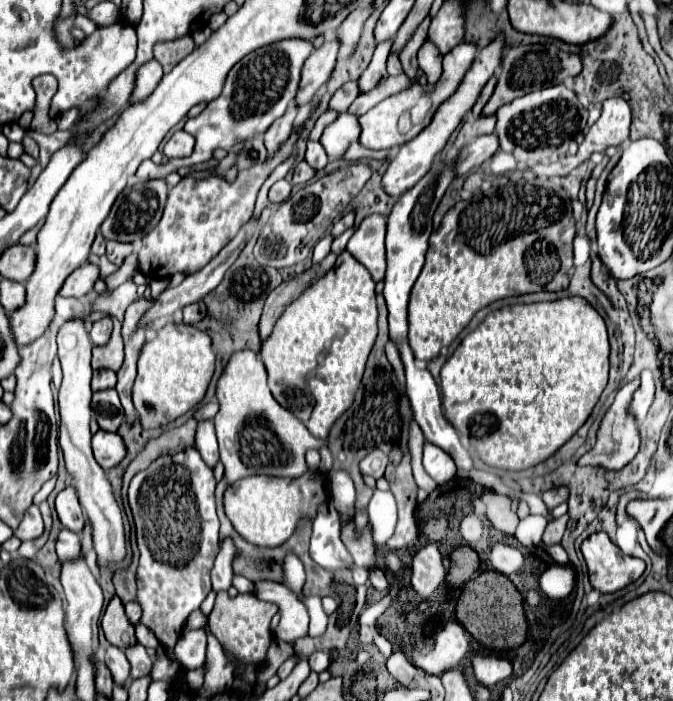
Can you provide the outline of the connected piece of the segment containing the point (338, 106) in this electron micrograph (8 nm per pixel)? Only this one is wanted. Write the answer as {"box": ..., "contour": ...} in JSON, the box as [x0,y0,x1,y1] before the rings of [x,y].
{"box":[330,81,360,113],"contour":[[[348,81],[348,83],[344,83],[344,85],[334,93],[334,97],[330,99],[330,109],[342,113],[342,111],[348,109],[348,105],[350,105],[358,95],[360,95],[358,81]]]}

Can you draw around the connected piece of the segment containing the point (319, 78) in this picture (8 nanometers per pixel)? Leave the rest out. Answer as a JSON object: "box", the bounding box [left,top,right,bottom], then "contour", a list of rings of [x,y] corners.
{"box":[296,37,340,105],"contour":[[[336,37],[324,41],[322,47],[314,49],[312,55],[306,59],[304,69],[302,69],[302,81],[300,81],[300,89],[296,95],[296,105],[304,105],[310,103],[316,93],[320,91],[320,87],[330,79],[334,65],[336,65],[336,55],[340,49],[340,41]]]}

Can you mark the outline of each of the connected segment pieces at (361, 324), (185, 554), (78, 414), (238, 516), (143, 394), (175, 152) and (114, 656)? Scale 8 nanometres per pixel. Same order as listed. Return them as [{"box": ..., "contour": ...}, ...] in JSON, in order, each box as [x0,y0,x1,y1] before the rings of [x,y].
[{"box":[260,251,376,439],"contour":[[[344,251],[326,275],[284,309],[272,333],[262,341],[260,357],[268,369],[272,395],[318,439],[328,439],[332,423],[354,401],[376,339],[376,315],[374,281],[368,269]]]},{"box":[128,447,218,661],"contour":[[[186,447],[176,455],[164,455],[150,463],[144,471],[136,473],[128,487],[128,503],[132,509],[132,519],[136,525],[136,541],[138,541],[138,569],[136,583],[138,595],[136,601],[142,607],[142,623],[158,637],[158,641],[170,653],[170,659],[176,661],[172,649],[182,633],[182,627],[192,611],[200,607],[200,603],[210,593],[210,571],[212,563],[218,555],[218,515],[214,505],[214,487],[216,479],[212,469],[204,463],[196,447]]]},{"box":[58,319,126,565],"contour":[[[72,319],[60,327],[58,333],[58,359],[62,365],[62,385],[58,389],[58,405],[60,405],[60,447],[64,451],[64,461],[66,469],[70,475],[76,479],[74,487],[78,491],[80,503],[92,523],[92,533],[94,533],[94,551],[98,555],[100,565],[120,565],[124,555],[126,555],[126,535],[122,527],[122,507],[116,503],[112,495],[112,487],[106,479],[104,469],[96,463],[90,447],[90,419],[92,419],[92,409],[90,409],[90,399],[92,399],[92,389],[90,389],[90,379],[92,379],[92,367],[90,367],[90,353],[92,353],[92,343],[88,339],[84,321]]]},{"box":[224,475,328,547],"contour":[[[254,475],[232,483],[224,493],[224,513],[232,521],[232,527],[250,543],[260,547],[282,545],[296,529],[298,519],[314,519],[316,507],[328,499],[326,477],[300,477],[300,479],[280,479]]]},{"box":[132,323,214,429],"contour":[[[166,323],[154,331],[154,335],[146,339],[144,349],[140,351],[138,377],[132,391],[134,407],[142,425],[146,429],[162,427],[194,409],[202,401],[214,375],[214,357],[212,339],[208,339],[204,331],[192,325]]]},{"box":[164,131,194,159],"contour":[[[176,131],[164,145],[164,155],[170,159],[188,157],[192,155],[192,149],[194,149],[194,137],[186,131]]]},{"box":[104,645,130,685],"contour":[[[110,645],[106,649],[104,659],[106,659],[106,667],[110,669],[110,673],[114,677],[114,683],[120,683],[122,685],[128,679],[128,675],[130,675],[130,663],[128,663],[124,651]]]}]

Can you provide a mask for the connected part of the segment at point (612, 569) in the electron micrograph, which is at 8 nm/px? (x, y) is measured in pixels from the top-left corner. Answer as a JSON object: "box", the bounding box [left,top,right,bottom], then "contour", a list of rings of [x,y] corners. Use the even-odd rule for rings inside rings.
{"box":[582,533,644,593],"contour":[[[594,533],[582,543],[590,585],[600,593],[614,593],[644,573],[644,561],[624,555],[606,533]]]}

